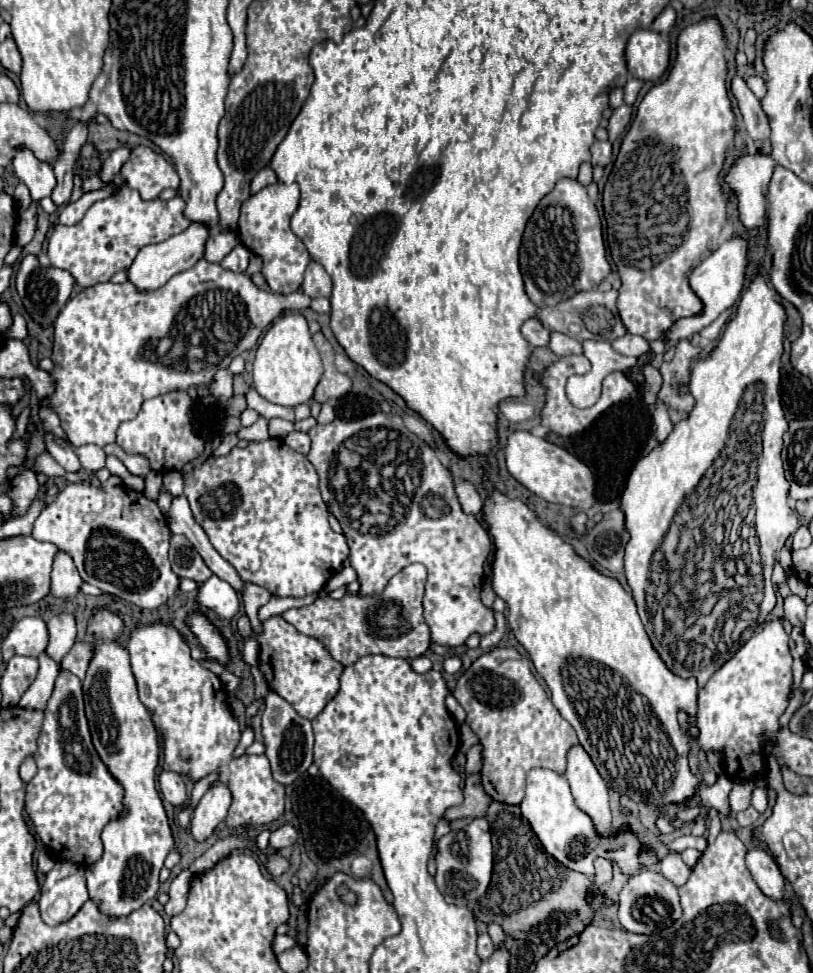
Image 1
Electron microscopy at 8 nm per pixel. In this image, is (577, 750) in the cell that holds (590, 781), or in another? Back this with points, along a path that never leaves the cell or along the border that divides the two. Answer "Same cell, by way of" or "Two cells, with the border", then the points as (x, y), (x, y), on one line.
Same cell, by way of (585, 766)

